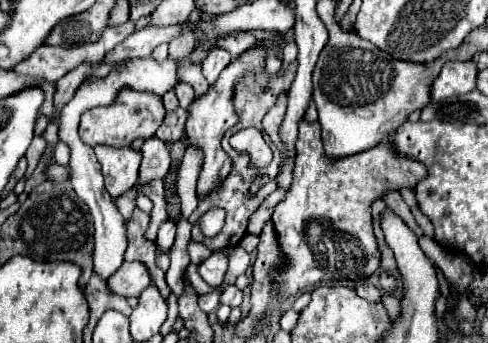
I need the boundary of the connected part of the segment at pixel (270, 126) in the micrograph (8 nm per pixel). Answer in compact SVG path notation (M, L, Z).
M280 93L278 101L274 103L274 107L272 107L272 109L266 113L266 117L264 117L264 131L270 135L270 139L272 139L272 141L276 143L276 147L280 149L280 153L282 153L282 163L286 161L286 149L284 149L284 145L280 143L278 127L280 127L282 119L284 119L284 113L286 113L286 95Z

